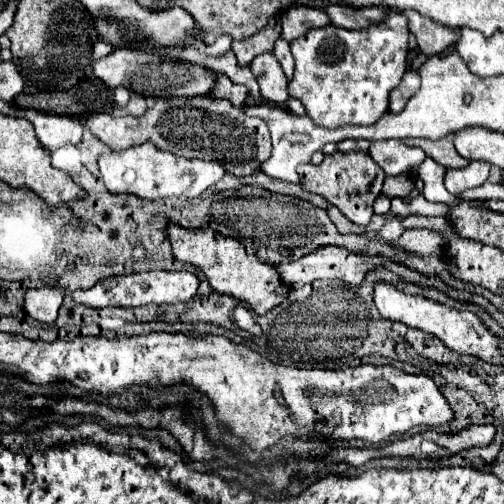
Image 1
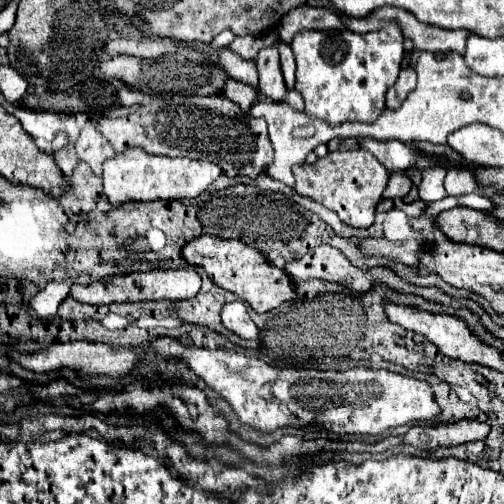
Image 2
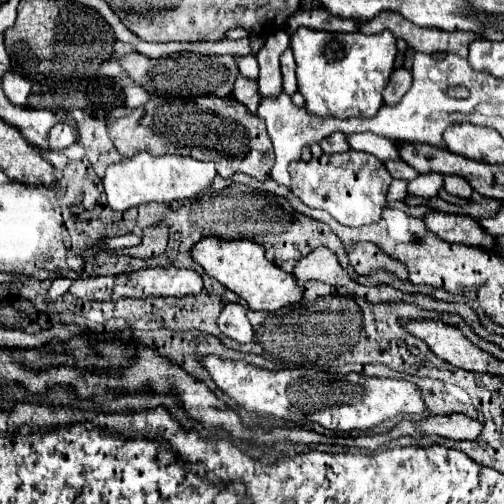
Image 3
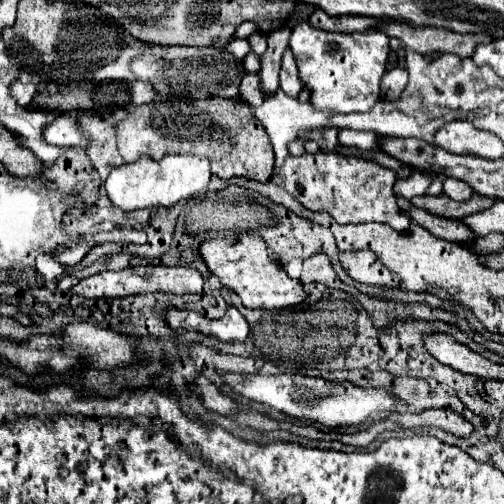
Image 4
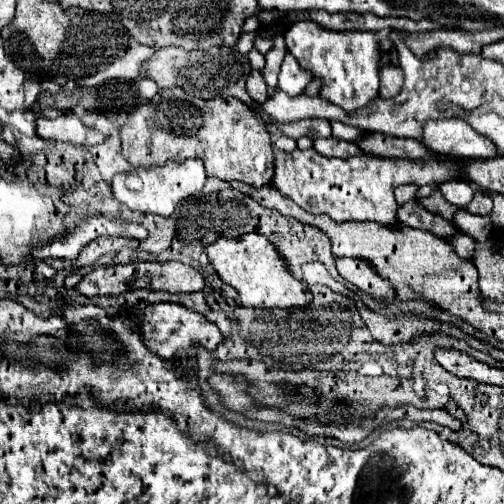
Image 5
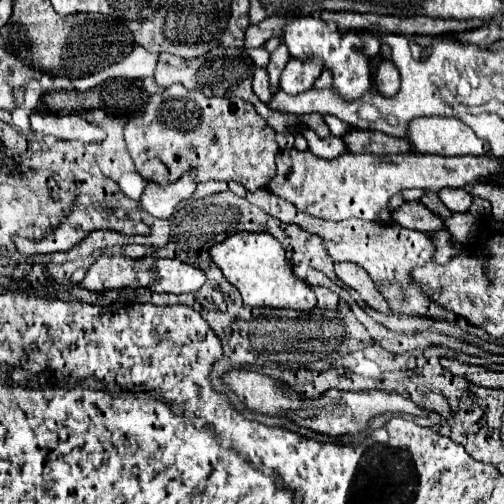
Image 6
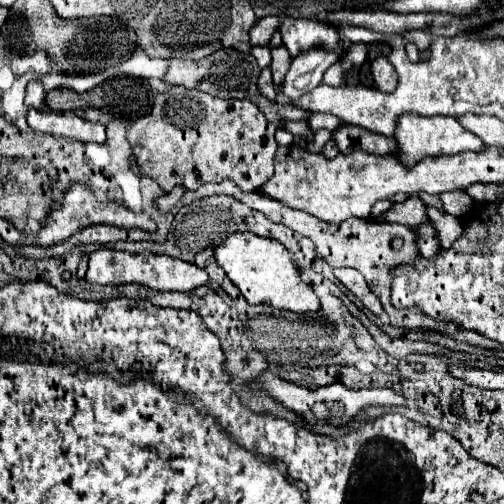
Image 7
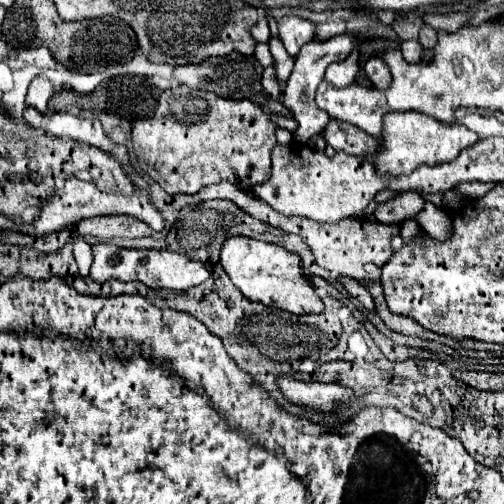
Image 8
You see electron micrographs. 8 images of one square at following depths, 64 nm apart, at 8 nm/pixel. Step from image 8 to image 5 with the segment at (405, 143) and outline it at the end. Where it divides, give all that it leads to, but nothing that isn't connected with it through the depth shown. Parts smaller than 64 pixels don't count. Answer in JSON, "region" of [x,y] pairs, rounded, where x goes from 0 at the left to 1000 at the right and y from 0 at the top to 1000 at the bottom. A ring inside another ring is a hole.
{"region":[[[889,234],[889,238],[849,238],[841,246],[841,262],[833,270],[833,282],[849,290],[861,306],[893,310],[893,313],[980,313],[984,290],[940,262],[940,254],[913,238],[913,234]]]}

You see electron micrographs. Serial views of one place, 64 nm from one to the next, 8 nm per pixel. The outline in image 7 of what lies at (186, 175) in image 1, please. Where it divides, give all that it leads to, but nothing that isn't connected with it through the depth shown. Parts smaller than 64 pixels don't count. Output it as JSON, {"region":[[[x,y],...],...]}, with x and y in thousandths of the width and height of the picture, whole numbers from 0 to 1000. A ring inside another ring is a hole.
{"region":[[[349,369],[337,385],[329,385],[329,389],[321,389],[321,393],[313,393],[310,397],[310,405],[313,405],[313,417],[321,417],[321,421],[333,421],[357,393],[361,393],[361,381],[365,381],[365,373],[361,369]]]}

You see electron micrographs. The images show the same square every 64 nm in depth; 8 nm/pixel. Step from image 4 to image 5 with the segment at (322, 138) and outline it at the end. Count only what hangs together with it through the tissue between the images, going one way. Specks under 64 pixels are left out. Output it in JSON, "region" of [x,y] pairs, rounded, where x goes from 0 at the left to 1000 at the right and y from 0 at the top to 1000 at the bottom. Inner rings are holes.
{"region":[[[595,238],[587,246],[571,246],[571,254],[563,254],[563,266],[583,278],[591,278],[595,270],[651,274],[659,270],[659,254],[651,238]]]}

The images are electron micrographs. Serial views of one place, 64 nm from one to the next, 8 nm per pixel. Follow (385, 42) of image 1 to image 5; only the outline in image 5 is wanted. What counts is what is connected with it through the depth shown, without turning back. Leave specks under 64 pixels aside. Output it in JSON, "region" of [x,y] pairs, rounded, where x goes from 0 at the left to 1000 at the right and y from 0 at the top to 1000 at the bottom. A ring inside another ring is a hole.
{"region":[[[591,40],[583,44],[567,67],[571,103],[591,119],[591,127],[635,155],[643,163],[635,190],[679,210],[683,218],[710,218],[734,206],[742,190],[750,190],[750,119],[754,99],[746,91],[742,63],[667,63],[647,60],[623,40]]]}

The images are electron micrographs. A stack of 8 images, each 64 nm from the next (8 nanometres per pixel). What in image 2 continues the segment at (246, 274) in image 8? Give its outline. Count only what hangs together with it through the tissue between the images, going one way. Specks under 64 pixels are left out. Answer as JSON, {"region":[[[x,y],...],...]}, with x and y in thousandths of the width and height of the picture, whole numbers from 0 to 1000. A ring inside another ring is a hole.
{"region":[[[397,468],[361,492],[361,508],[373,516],[373,524],[405,532],[405,540],[417,548],[425,563],[476,587],[512,623],[536,619],[552,611],[560,599],[583,595],[583,563],[567,548],[567,540],[524,516],[516,496],[496,492],[476,476],[437,476],[425,468]]]}

